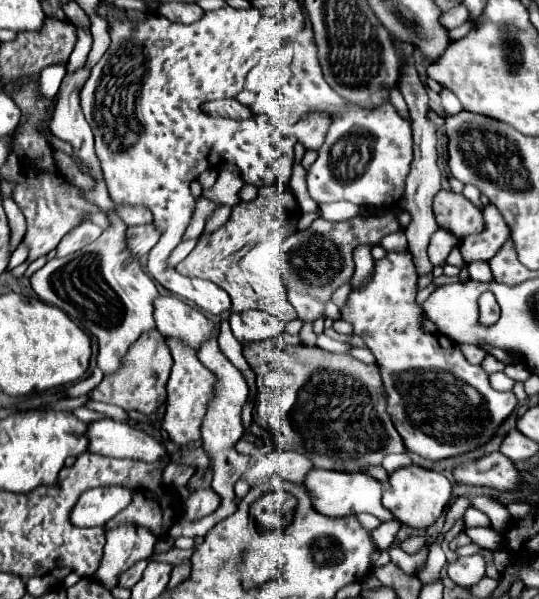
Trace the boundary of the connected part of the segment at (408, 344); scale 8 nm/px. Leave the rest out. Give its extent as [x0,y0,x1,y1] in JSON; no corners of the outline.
[342,252,516,462]

